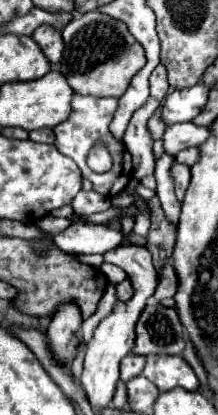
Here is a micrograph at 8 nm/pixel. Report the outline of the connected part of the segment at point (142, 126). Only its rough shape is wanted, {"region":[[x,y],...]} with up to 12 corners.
{"region":[[150,97],[130,119],[124,143],[134,177],[154,173],[148,119],[160,101]]}

